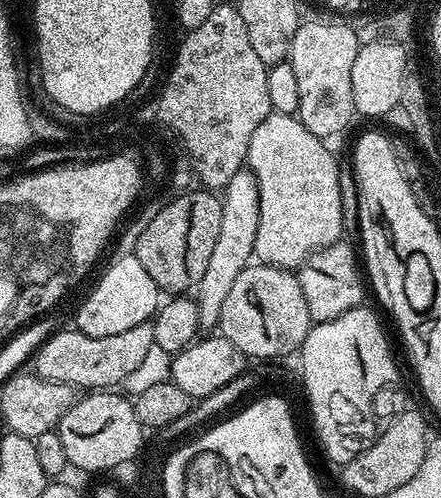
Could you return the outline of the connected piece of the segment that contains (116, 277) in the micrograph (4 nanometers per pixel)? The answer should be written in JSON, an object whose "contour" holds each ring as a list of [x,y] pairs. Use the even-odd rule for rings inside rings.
{"contour":[[[126,255],[103,271],[94,290],[83,299],[78,309],[76,328],[79,333],[89,337],[119,337],[122,333],[130,333],[137,330],[134,329],[137,325],[144,324],[146,320],[149,322],[159,312],[158,296],[160,290],[156,282],[144,271],[144,267],[140,267],[137,259]]]}

